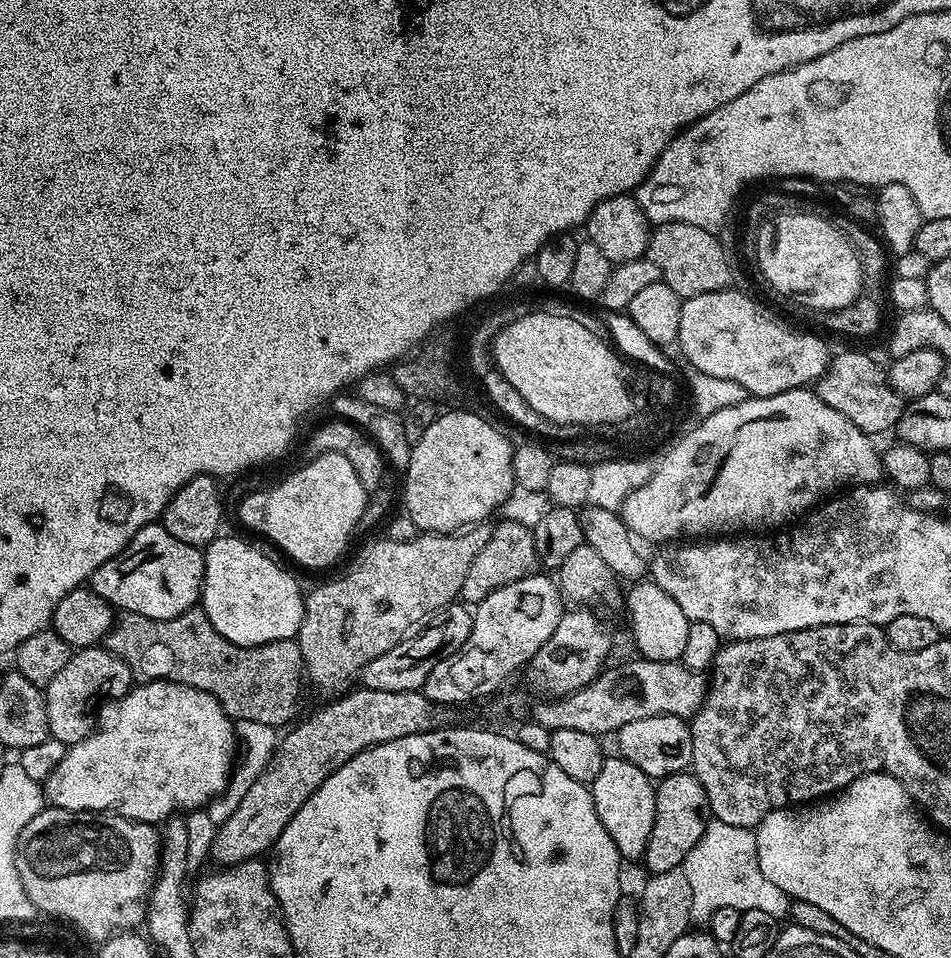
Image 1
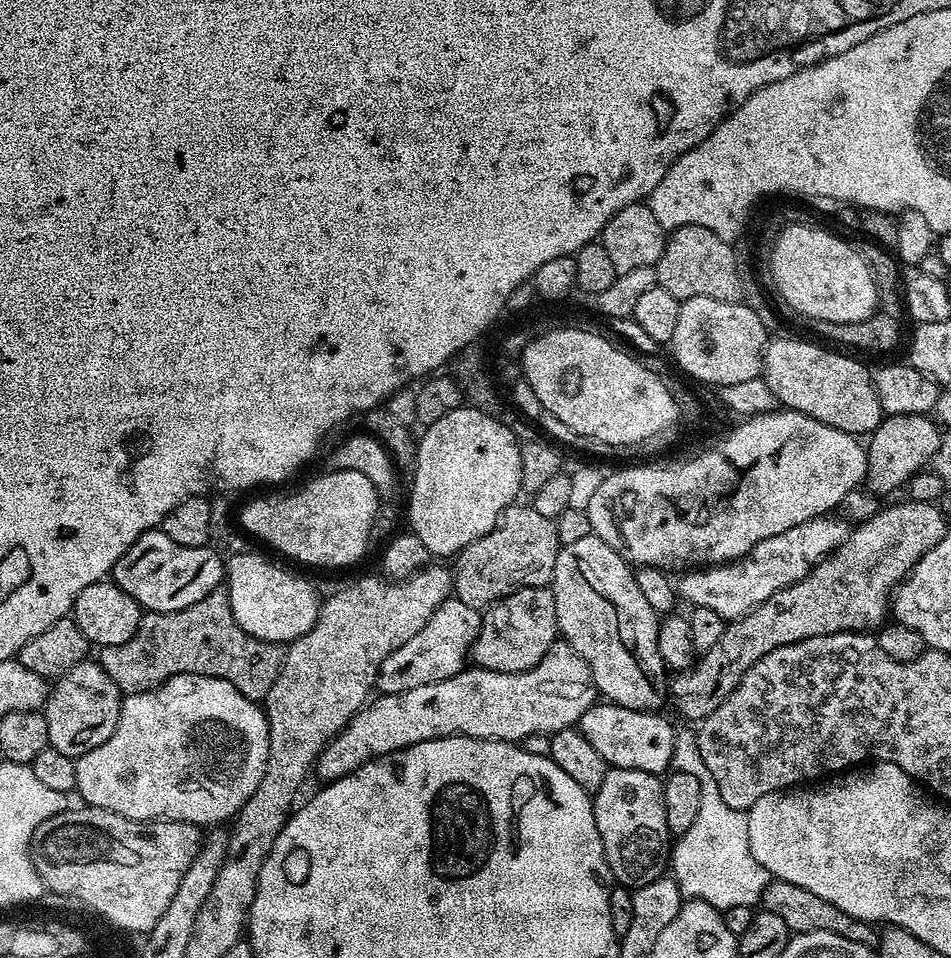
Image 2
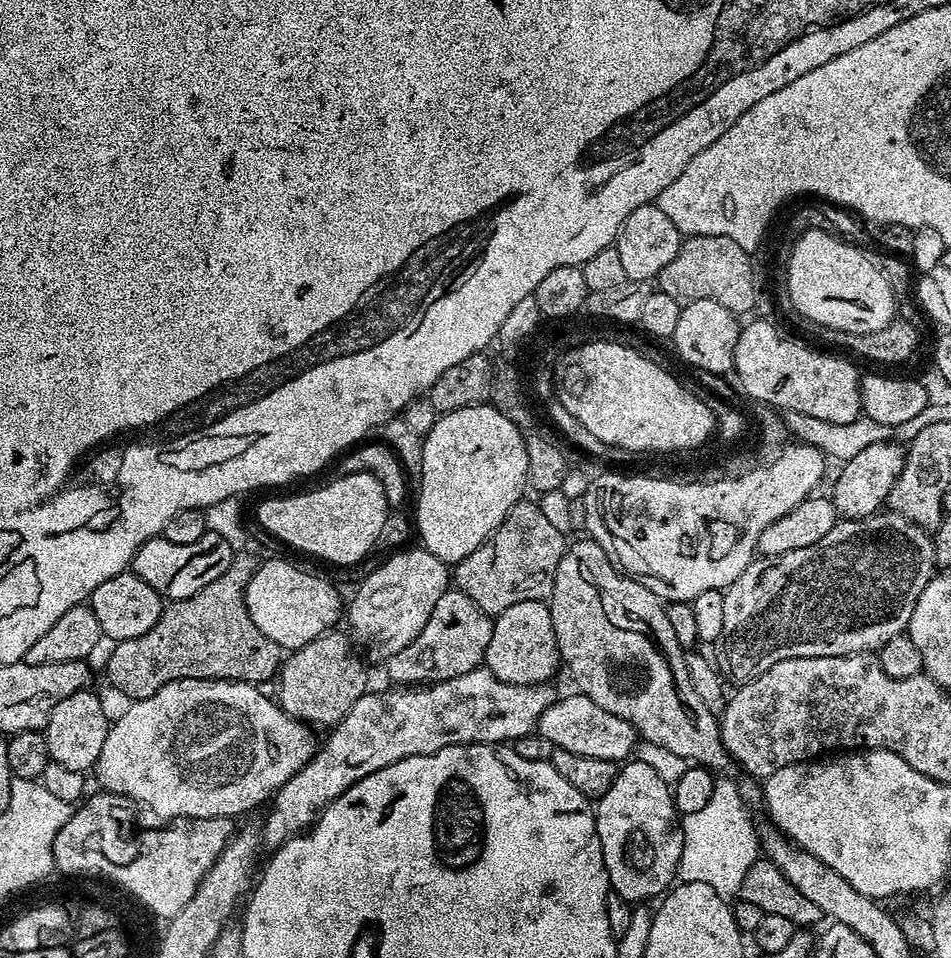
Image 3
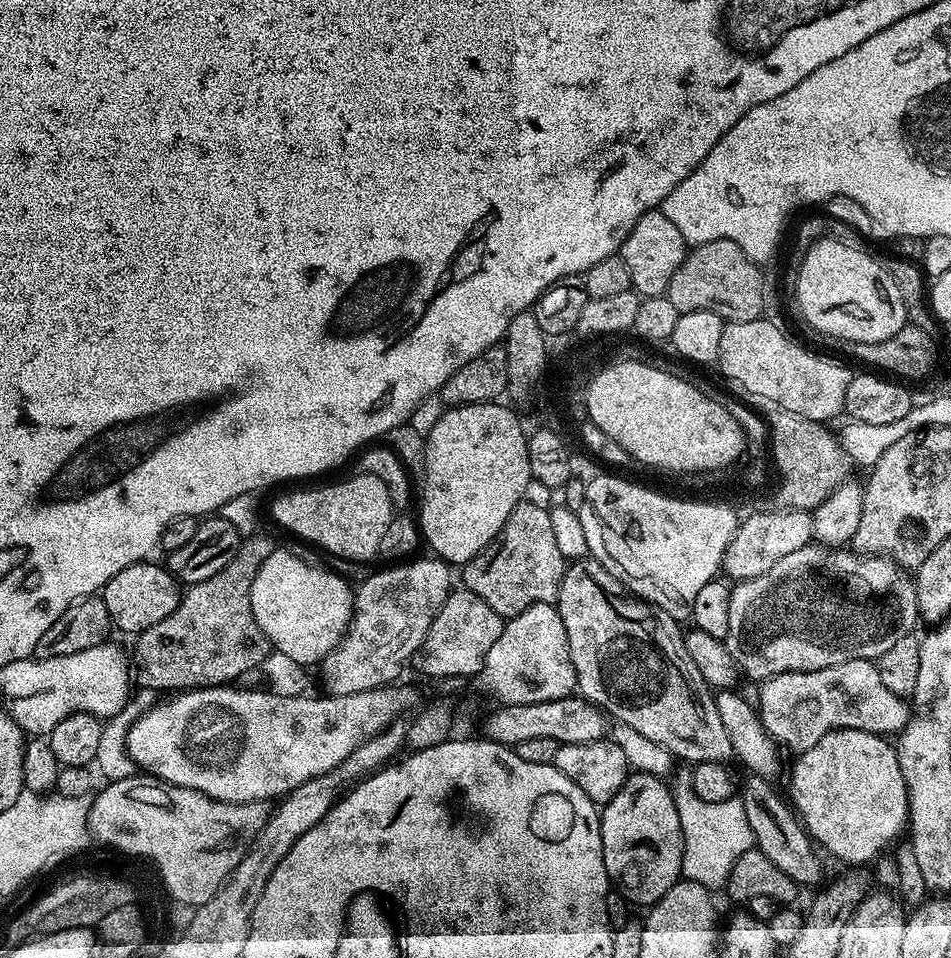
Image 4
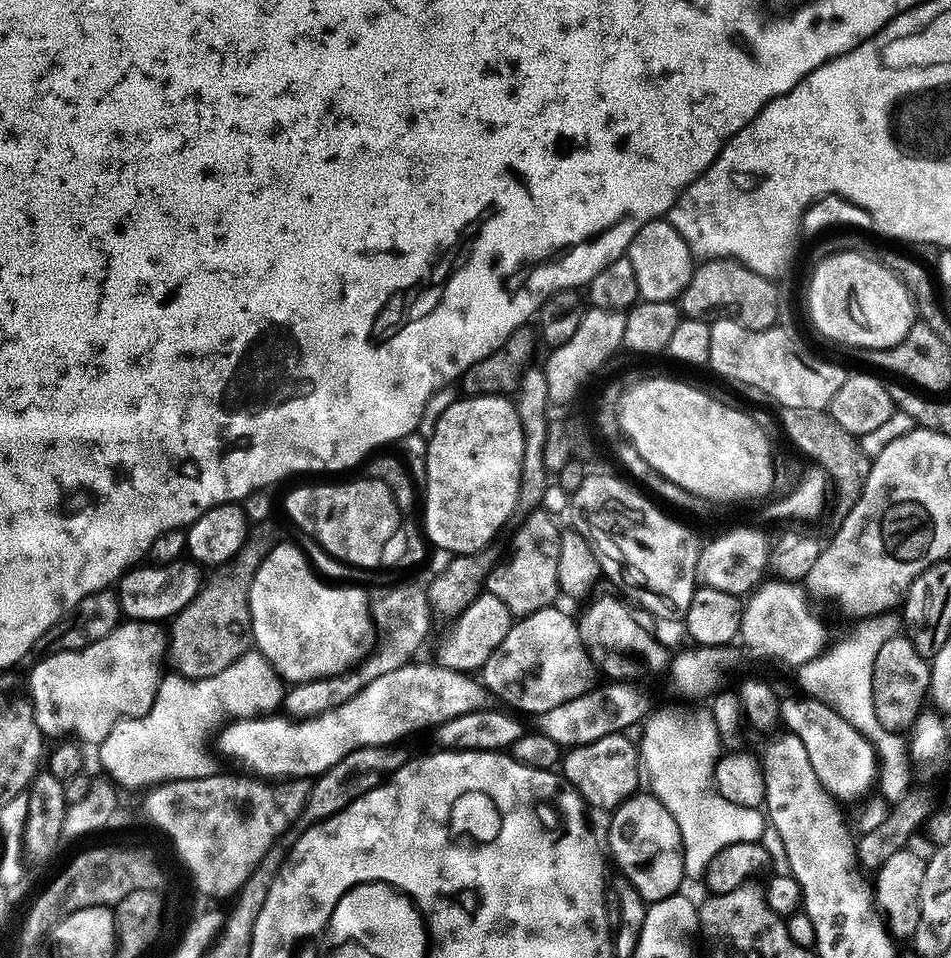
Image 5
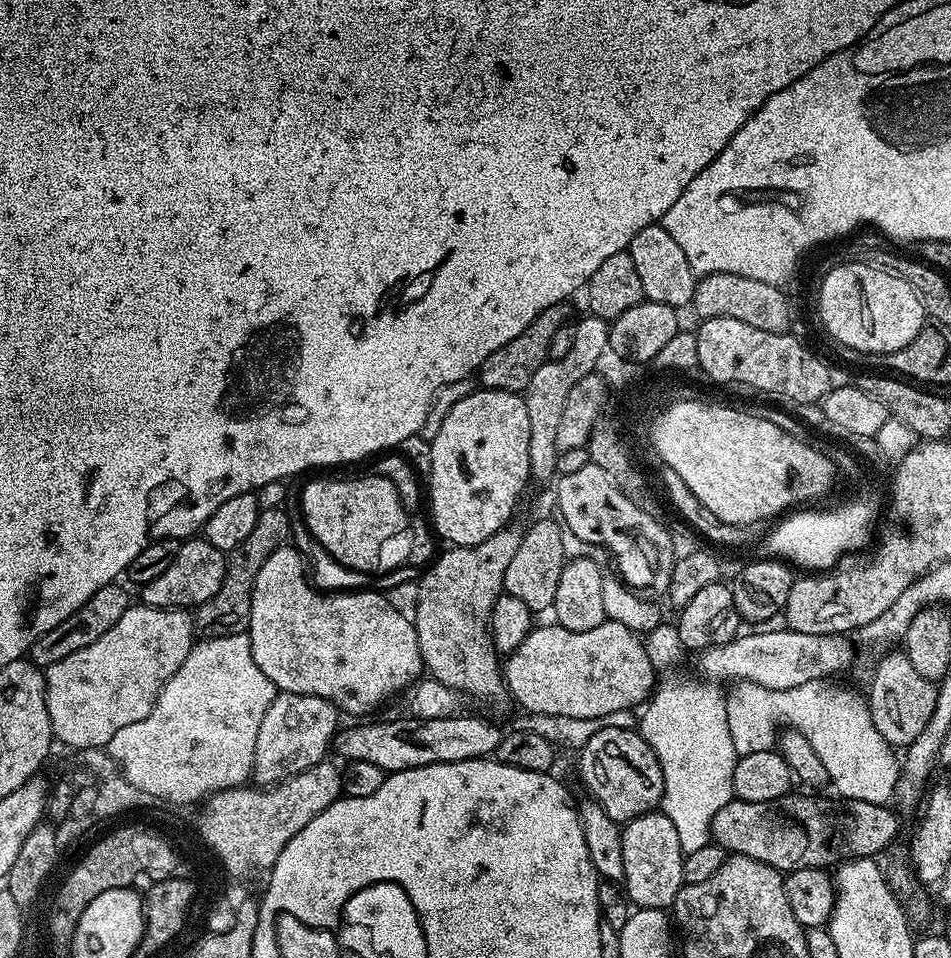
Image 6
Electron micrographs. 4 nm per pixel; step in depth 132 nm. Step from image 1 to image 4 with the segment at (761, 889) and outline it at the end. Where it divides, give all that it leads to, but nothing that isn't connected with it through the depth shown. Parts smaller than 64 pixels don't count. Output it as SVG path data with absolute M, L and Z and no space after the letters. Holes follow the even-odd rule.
M680 776L674 783L676 809L684 835L684 857L682 858L682 876L693 880L709 890L723 889L727 885L730 870L734 862L754 847L756 839L746 822L744 801L733 798L726 802L702 802L694 794L691 779Z

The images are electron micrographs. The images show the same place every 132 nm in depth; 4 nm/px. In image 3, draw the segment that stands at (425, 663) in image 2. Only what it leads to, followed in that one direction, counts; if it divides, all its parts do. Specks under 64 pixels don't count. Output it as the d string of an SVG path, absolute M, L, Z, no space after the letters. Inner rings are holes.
M459 590L446 591L435 603L434 610L431 611L422 632L405 649L399 650L387 659L388 676L393 680L393 685L427 686L435 684L437 680L458 678L458 674L470 674L470 670L481 667L484 664L486 646L490 646L492 621L493 617L487 616L466 594L462 594Z

